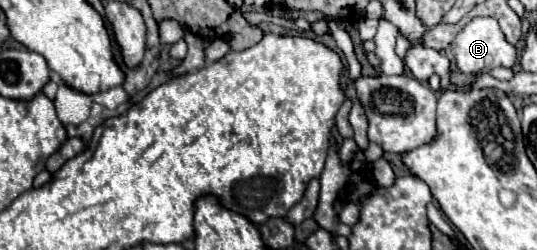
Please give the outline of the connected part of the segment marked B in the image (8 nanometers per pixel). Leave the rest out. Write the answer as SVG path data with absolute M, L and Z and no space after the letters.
M476 17L472 19L452 41L452 45L446 49L446 57L450 59L452 73L456 81L450 81L454 87L470 87L470 79L476 75L490 73L494 67L512 67L516 61L516 47L512 47L506 39L504 33L500 31L496 19L492 17Z

